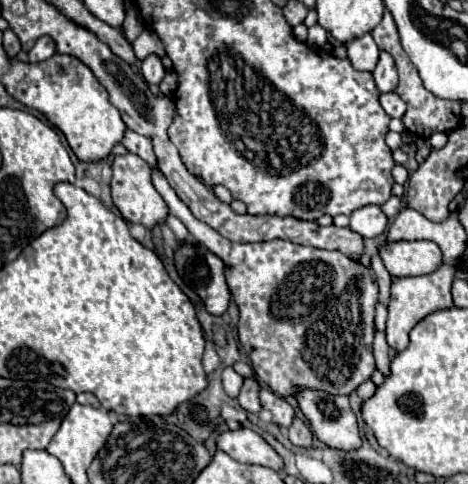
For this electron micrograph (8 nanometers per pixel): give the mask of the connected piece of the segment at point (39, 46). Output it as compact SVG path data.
M44 35L34 43L34 47L30 49L28 55L30 55L30 63L40 63L40 61L52 57L54 53L56 53L56 43Z

